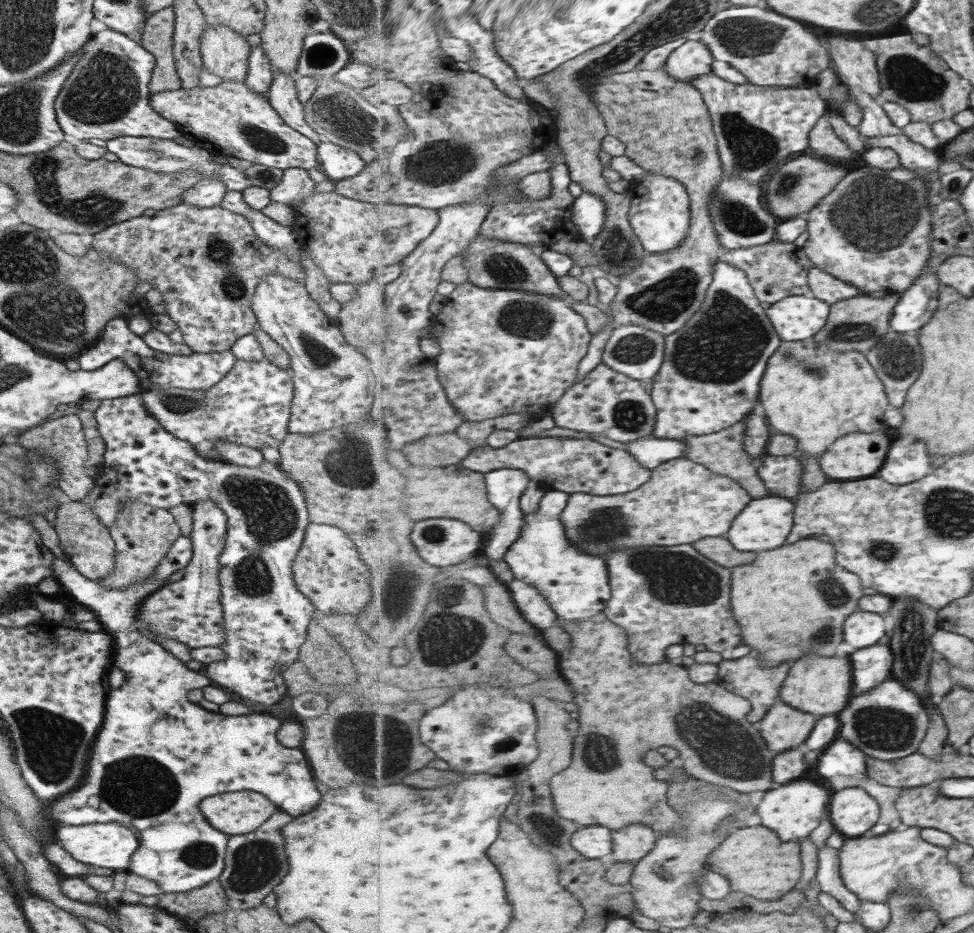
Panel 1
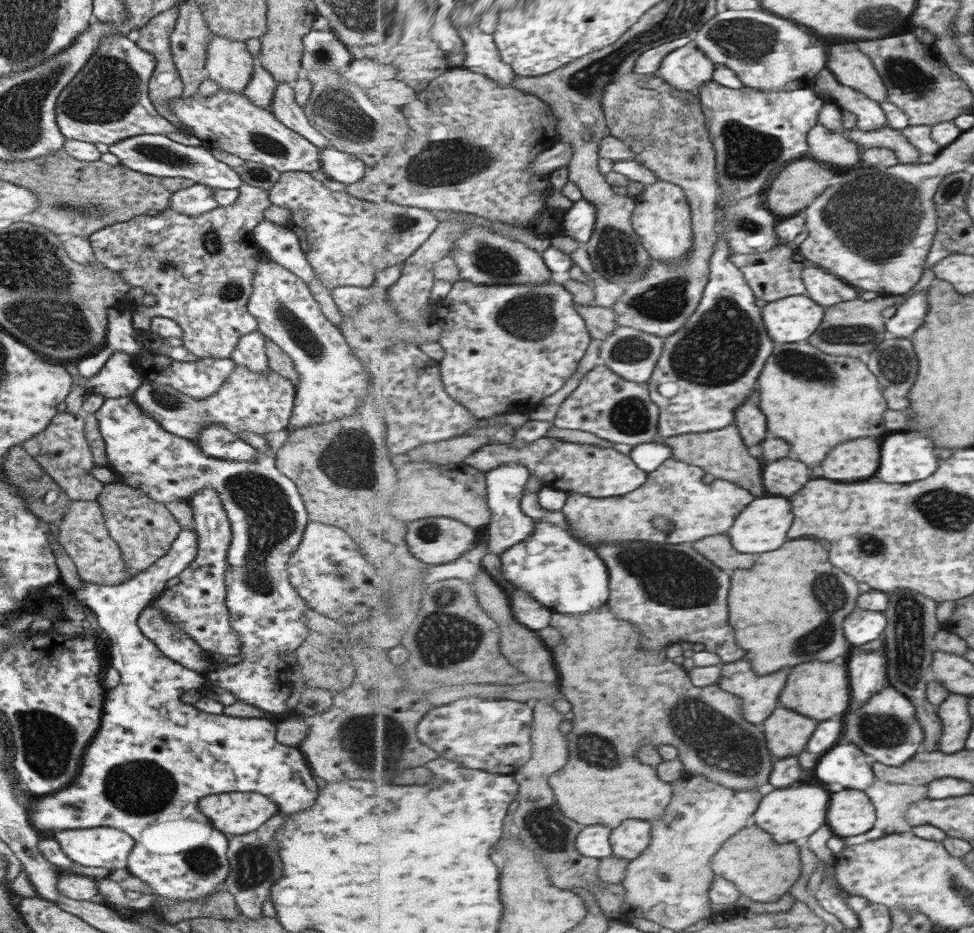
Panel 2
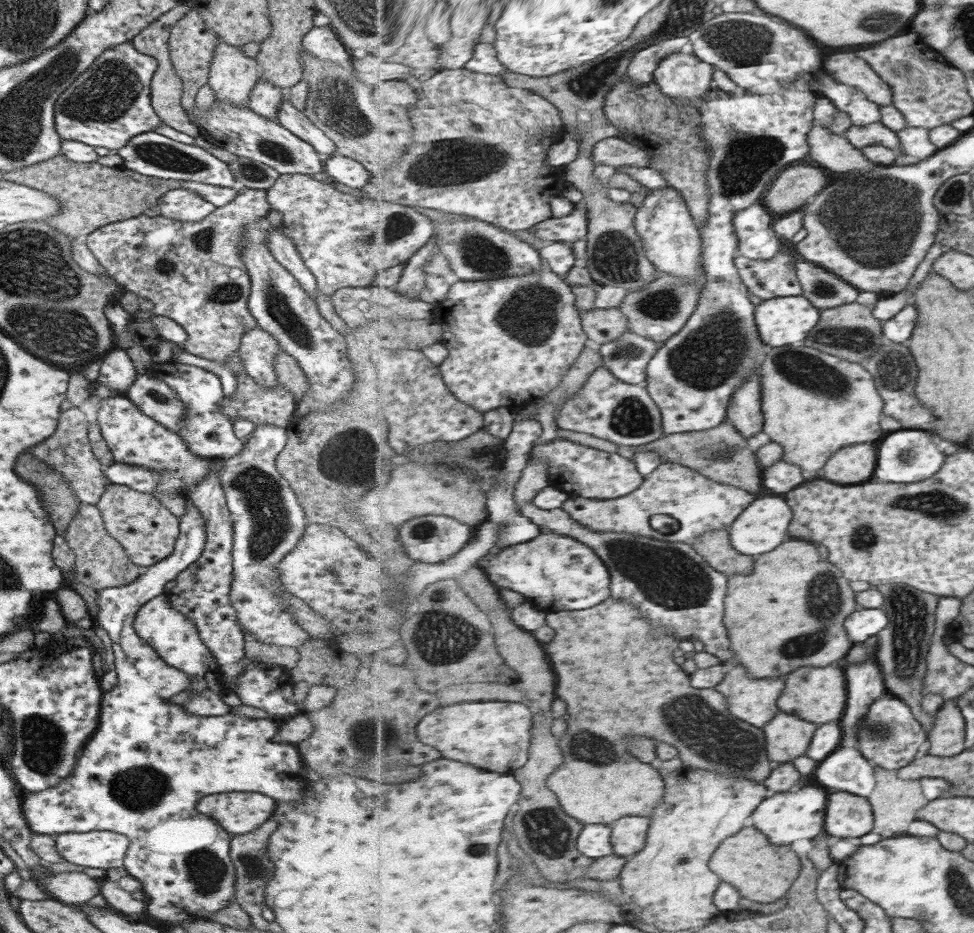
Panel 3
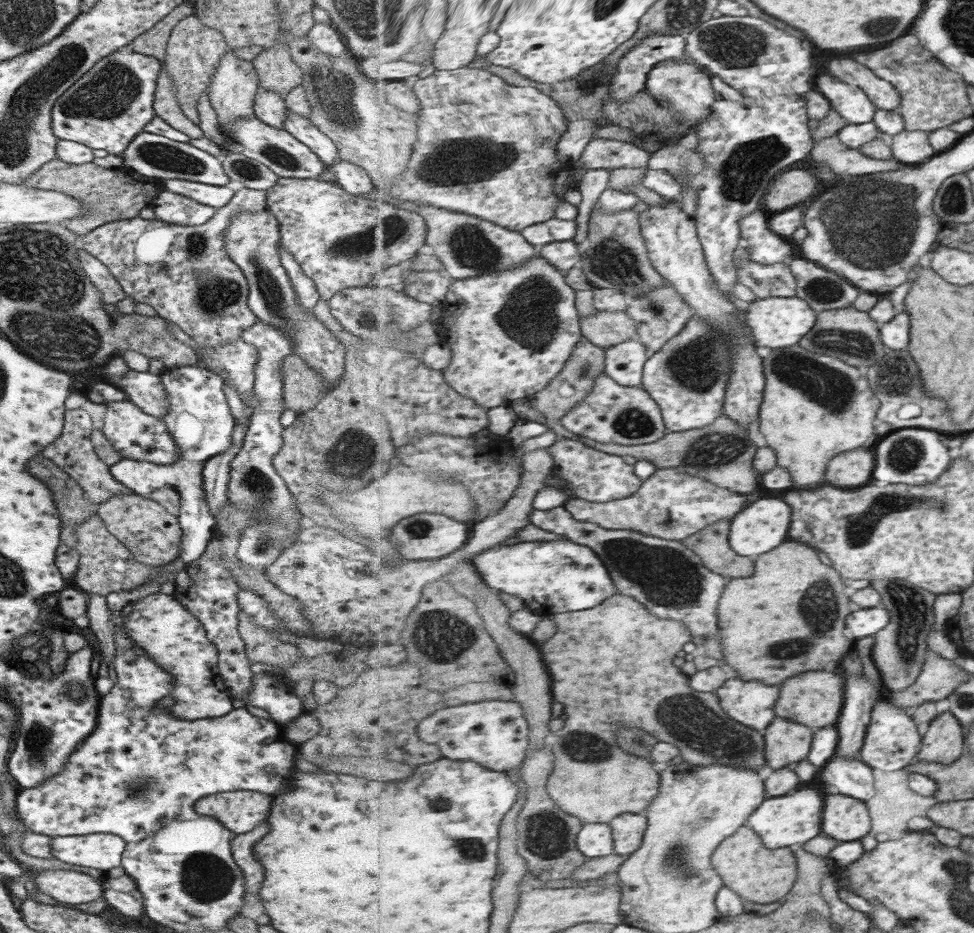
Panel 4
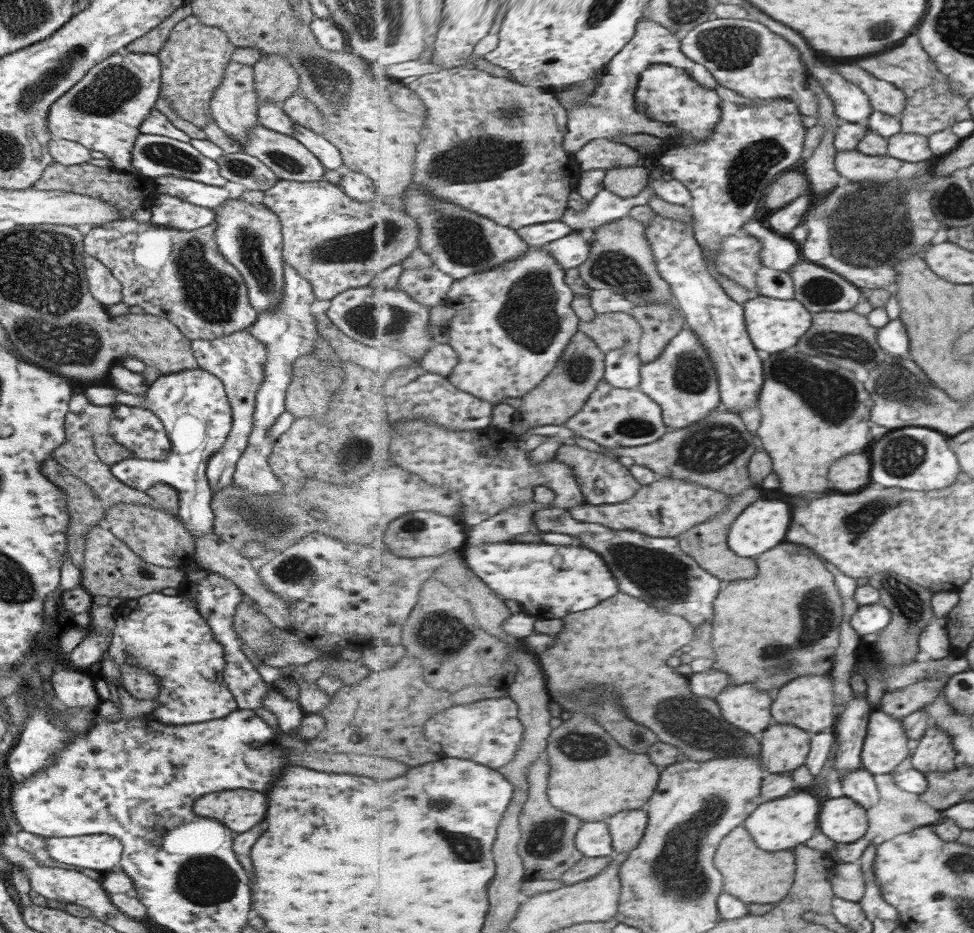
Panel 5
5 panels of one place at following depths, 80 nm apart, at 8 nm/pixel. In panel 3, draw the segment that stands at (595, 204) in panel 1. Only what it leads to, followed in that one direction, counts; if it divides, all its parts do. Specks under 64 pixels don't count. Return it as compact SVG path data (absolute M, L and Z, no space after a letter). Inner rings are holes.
M574 206L564 217L551 217L529 229L544 244L551 242L577 242L587 239L589 228L588 209Z

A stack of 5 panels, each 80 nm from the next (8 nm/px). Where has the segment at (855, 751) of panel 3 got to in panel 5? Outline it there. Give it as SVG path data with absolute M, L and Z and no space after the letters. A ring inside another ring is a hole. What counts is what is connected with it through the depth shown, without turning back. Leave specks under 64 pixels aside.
M865 767L848 772L839 780L843 796L855 799L866 809L880 801L880 792L873 773Z

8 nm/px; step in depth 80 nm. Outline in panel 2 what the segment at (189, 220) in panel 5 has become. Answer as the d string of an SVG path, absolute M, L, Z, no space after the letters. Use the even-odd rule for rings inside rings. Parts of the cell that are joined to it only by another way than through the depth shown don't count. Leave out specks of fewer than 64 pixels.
M194 184L189 188L175 192L169 199L168 208L186 215L198 215L209 212L218 206L213 200L213 189Z

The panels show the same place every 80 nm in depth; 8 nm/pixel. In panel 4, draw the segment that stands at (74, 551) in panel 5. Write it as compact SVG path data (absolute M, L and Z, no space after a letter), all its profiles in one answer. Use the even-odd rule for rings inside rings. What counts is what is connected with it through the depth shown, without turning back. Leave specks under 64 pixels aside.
M31 457L24 466L24 470L50 490L60 518L60 542L74 548L75 525L95 515L98 505L85 500L80 486L48 458Z

